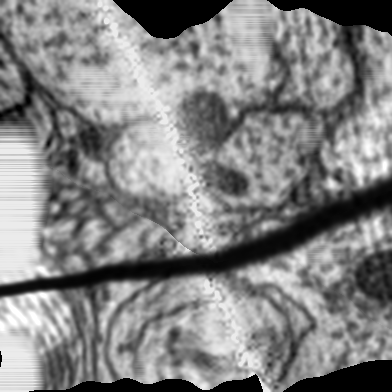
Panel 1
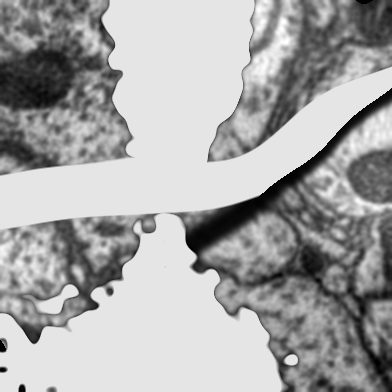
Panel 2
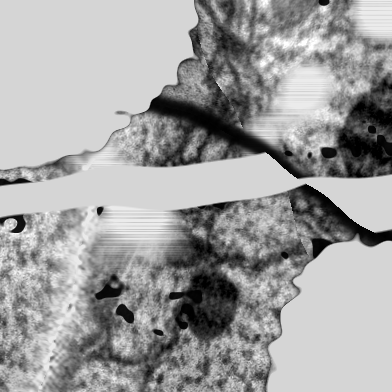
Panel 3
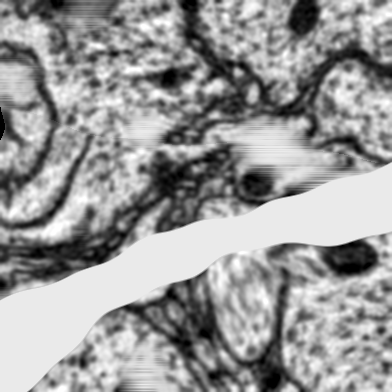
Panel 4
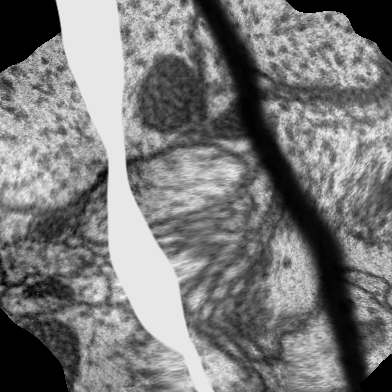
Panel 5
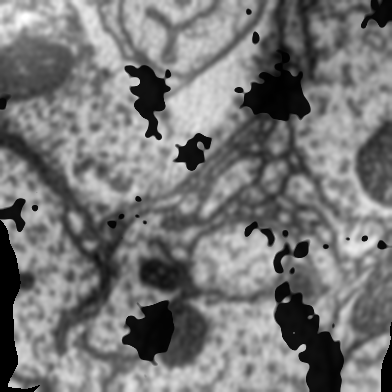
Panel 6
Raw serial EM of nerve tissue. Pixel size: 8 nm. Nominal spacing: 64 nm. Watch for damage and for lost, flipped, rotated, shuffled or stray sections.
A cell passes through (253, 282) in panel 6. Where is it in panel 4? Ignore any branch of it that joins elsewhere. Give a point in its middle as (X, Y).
(238, 279)

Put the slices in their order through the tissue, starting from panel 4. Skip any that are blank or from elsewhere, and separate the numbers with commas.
4, 2, 1, 6, 3, 5

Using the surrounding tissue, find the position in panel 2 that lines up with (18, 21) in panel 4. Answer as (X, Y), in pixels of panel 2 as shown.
(92, 24)

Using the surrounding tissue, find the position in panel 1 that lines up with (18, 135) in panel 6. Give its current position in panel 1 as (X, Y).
(389, 218)

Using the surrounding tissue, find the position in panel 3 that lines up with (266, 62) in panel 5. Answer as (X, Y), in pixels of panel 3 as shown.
(60, 237)

